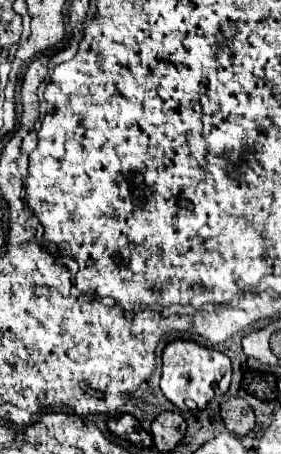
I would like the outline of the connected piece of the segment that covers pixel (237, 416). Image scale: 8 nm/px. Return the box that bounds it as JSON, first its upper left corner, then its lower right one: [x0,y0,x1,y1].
[221,398,255,438]

